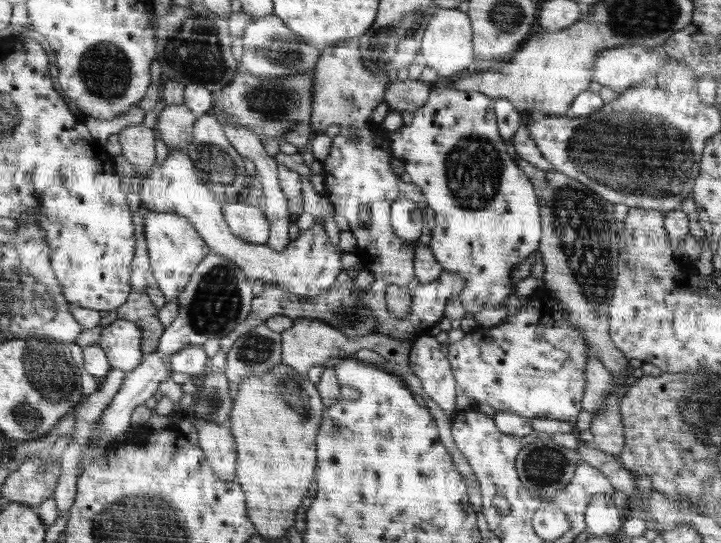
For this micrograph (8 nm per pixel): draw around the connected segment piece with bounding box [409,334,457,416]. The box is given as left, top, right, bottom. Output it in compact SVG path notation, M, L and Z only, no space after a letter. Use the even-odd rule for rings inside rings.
M422 334L413 344L409 354L411 372L422 382L422 390L430 396L444 413L451 416L456 411L456 382L452 364L440 351L440 342L430 334Z

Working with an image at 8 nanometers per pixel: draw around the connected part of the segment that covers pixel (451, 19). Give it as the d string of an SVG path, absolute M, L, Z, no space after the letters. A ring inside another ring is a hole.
M438 9L437 13L431 16L429 26L426 26L425 37L422 38L422 55L426 66L436 70L439 76L454 76L468 68L474 62L470 24L468 14L458 9Z

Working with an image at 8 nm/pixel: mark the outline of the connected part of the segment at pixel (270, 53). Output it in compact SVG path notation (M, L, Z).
M275 15L254 19L246 26L241 38L243 54L239 62L240 67L263 79L276 79L313 71L321 56L318 48L298 40L298 34L288 30L286 24Z

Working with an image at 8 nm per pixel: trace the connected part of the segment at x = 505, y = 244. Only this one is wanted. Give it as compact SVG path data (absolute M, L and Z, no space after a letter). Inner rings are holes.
M433 86L428 101L413 113L413 120L410 125L404 125L402 129L392 132L393 153L396 158L404 162L405 171L410 174L412 182L422 186L426 198L429 199L430 208L434 209L435 222L433 231L433 241L430 242L430 250L434 253L436 260L440 263L443 270L458 274L466 280L466 286L460 292L459 297L462 299L467 312L476 313L484 308L497 308L502 306L502 300L512 292L512 282L510 282L510 272L514 264L526 260L532 252L540 248L540 197L536 193L533 182L528 180L528 175L524 174L521 167L512 162L512 158L506 154L506 144L498 136L496 128L496 117L492 110L492 98L480 92L454 90L454 88L438 88Z

